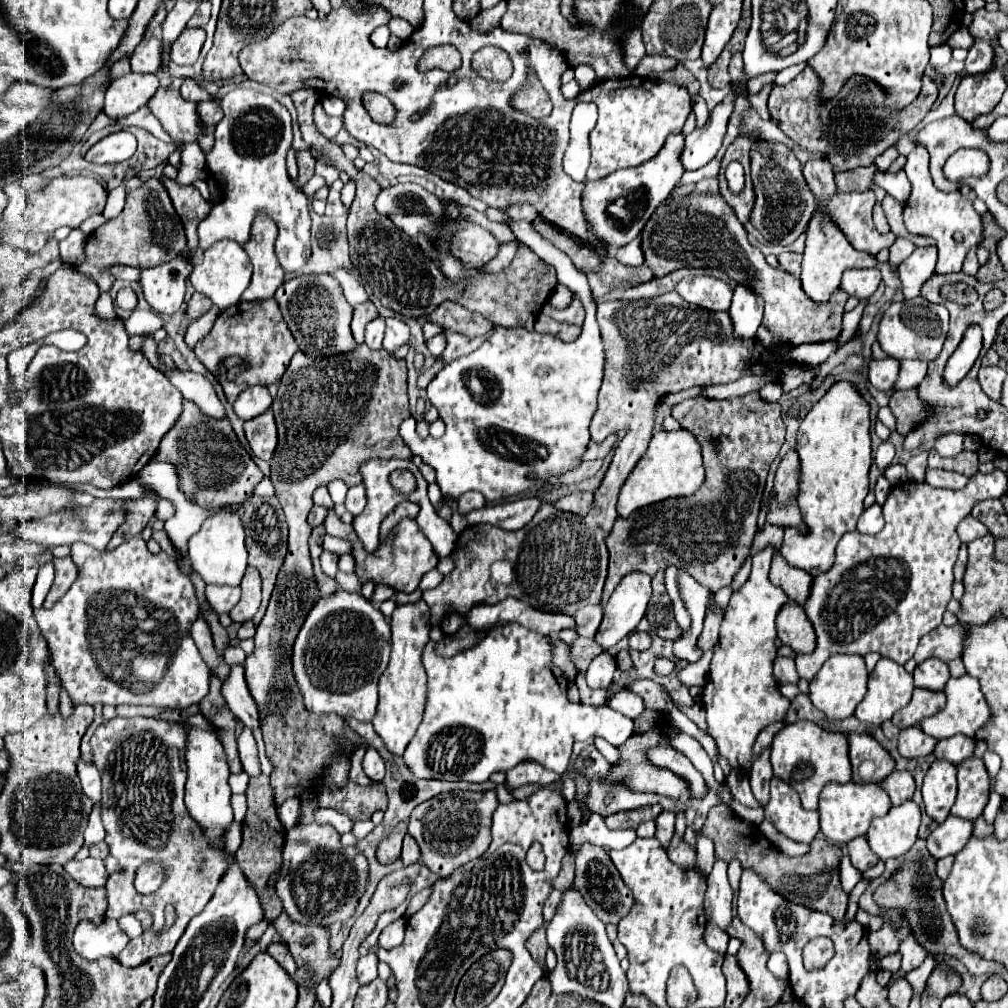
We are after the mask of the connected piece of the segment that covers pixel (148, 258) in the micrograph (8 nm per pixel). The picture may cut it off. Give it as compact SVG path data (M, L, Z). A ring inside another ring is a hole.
M150 179L142 183L142 187L134 189L126 195L126 207L116 217L98 227L94 233L90 233L86 243L86 263L80 267L82 273L90 275L94 281L98 281L100 291L108 291L114 283L114 277L104 273L110 265L130 265L130 267L154 267L158 263L164 263L186 249L186 235L182 221L174 221L178 213L172 207L172 201L162 187L158 179Z

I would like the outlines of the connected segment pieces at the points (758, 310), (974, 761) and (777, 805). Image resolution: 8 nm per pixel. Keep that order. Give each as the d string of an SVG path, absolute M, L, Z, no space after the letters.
M736 287L732 305L728 309L732 327L734 327L734 337L754 339L756 329L762 323L762 309L764 309L762 297L758 297L756 293L752 293L746 287Z
M970 757L956 765L958 769L958 797L952 805L952 815L962 819L978 819L990 797L990 777L978 757Z
M778 777L770 781L770 801L764 807L764 815L792 841L810 843L818 833L818 811L802 809L798 793Z

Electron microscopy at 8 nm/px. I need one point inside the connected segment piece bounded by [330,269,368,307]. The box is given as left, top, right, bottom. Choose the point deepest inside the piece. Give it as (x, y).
(354, 290)

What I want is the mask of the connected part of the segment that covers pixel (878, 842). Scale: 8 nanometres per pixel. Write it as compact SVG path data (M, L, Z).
M906 801L898 807L892 807L888 815L874 819L866 839L870 849L882 859L904 857L918 839L920 829L920 807L914 801Z

